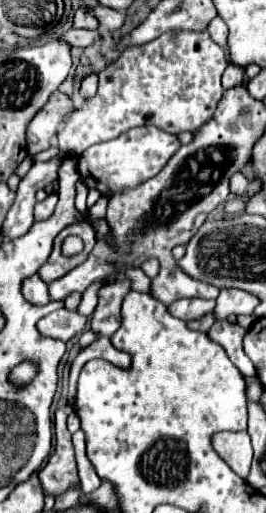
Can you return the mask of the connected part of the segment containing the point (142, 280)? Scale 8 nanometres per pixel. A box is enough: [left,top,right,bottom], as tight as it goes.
[127,269,151,293]

